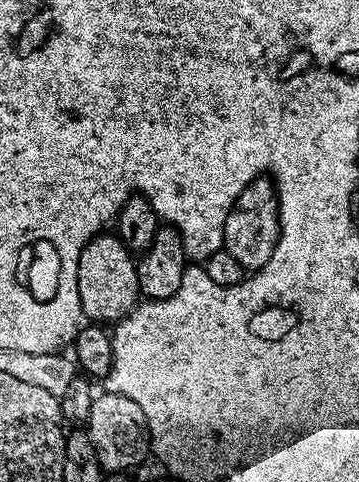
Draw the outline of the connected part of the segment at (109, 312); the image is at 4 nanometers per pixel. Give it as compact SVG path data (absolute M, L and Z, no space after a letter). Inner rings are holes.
M102 233L96 235L86 247L81 248L79 253L77 288L81 302L81 314L86 320L97 325L113 325L124 319L137 306L141 295L134 252L128 251L123 245L123 241L117 238L116 234Z

